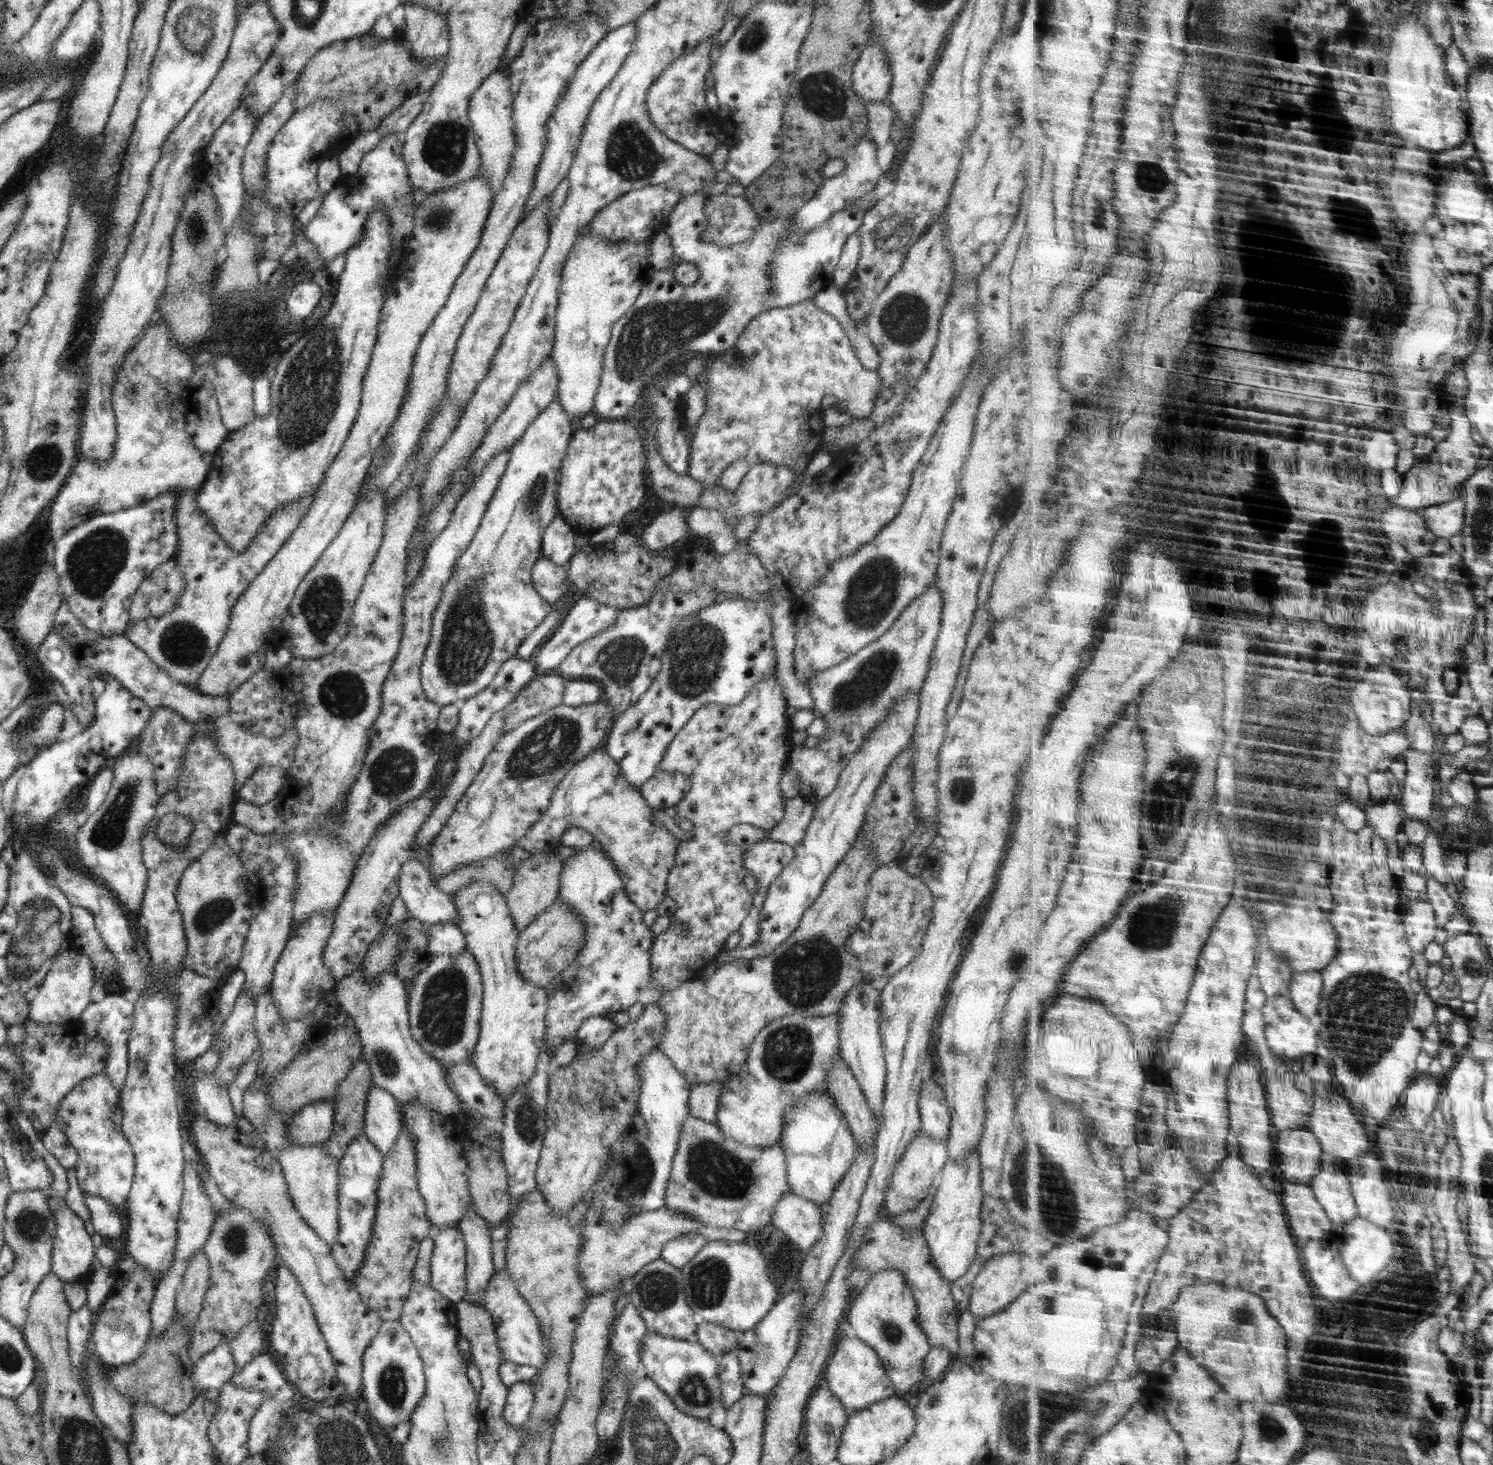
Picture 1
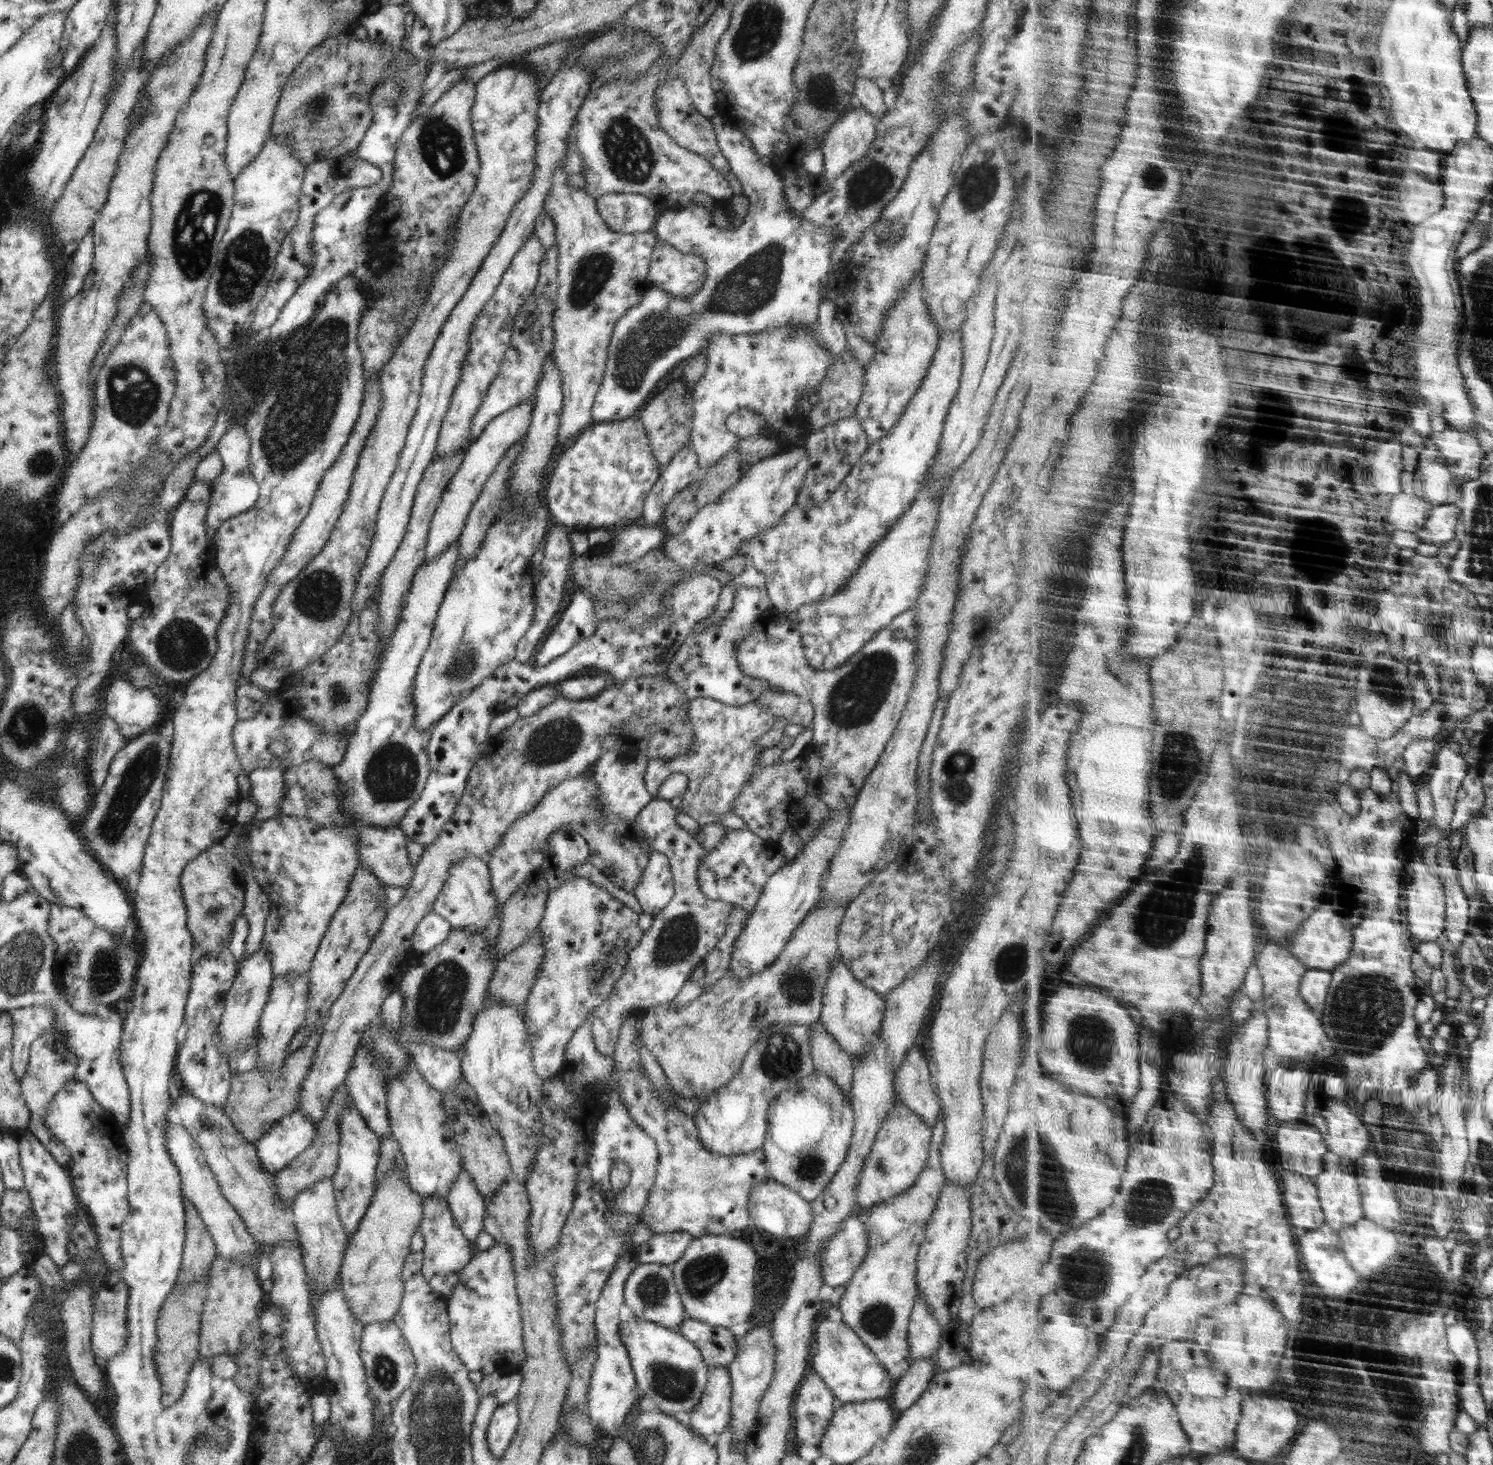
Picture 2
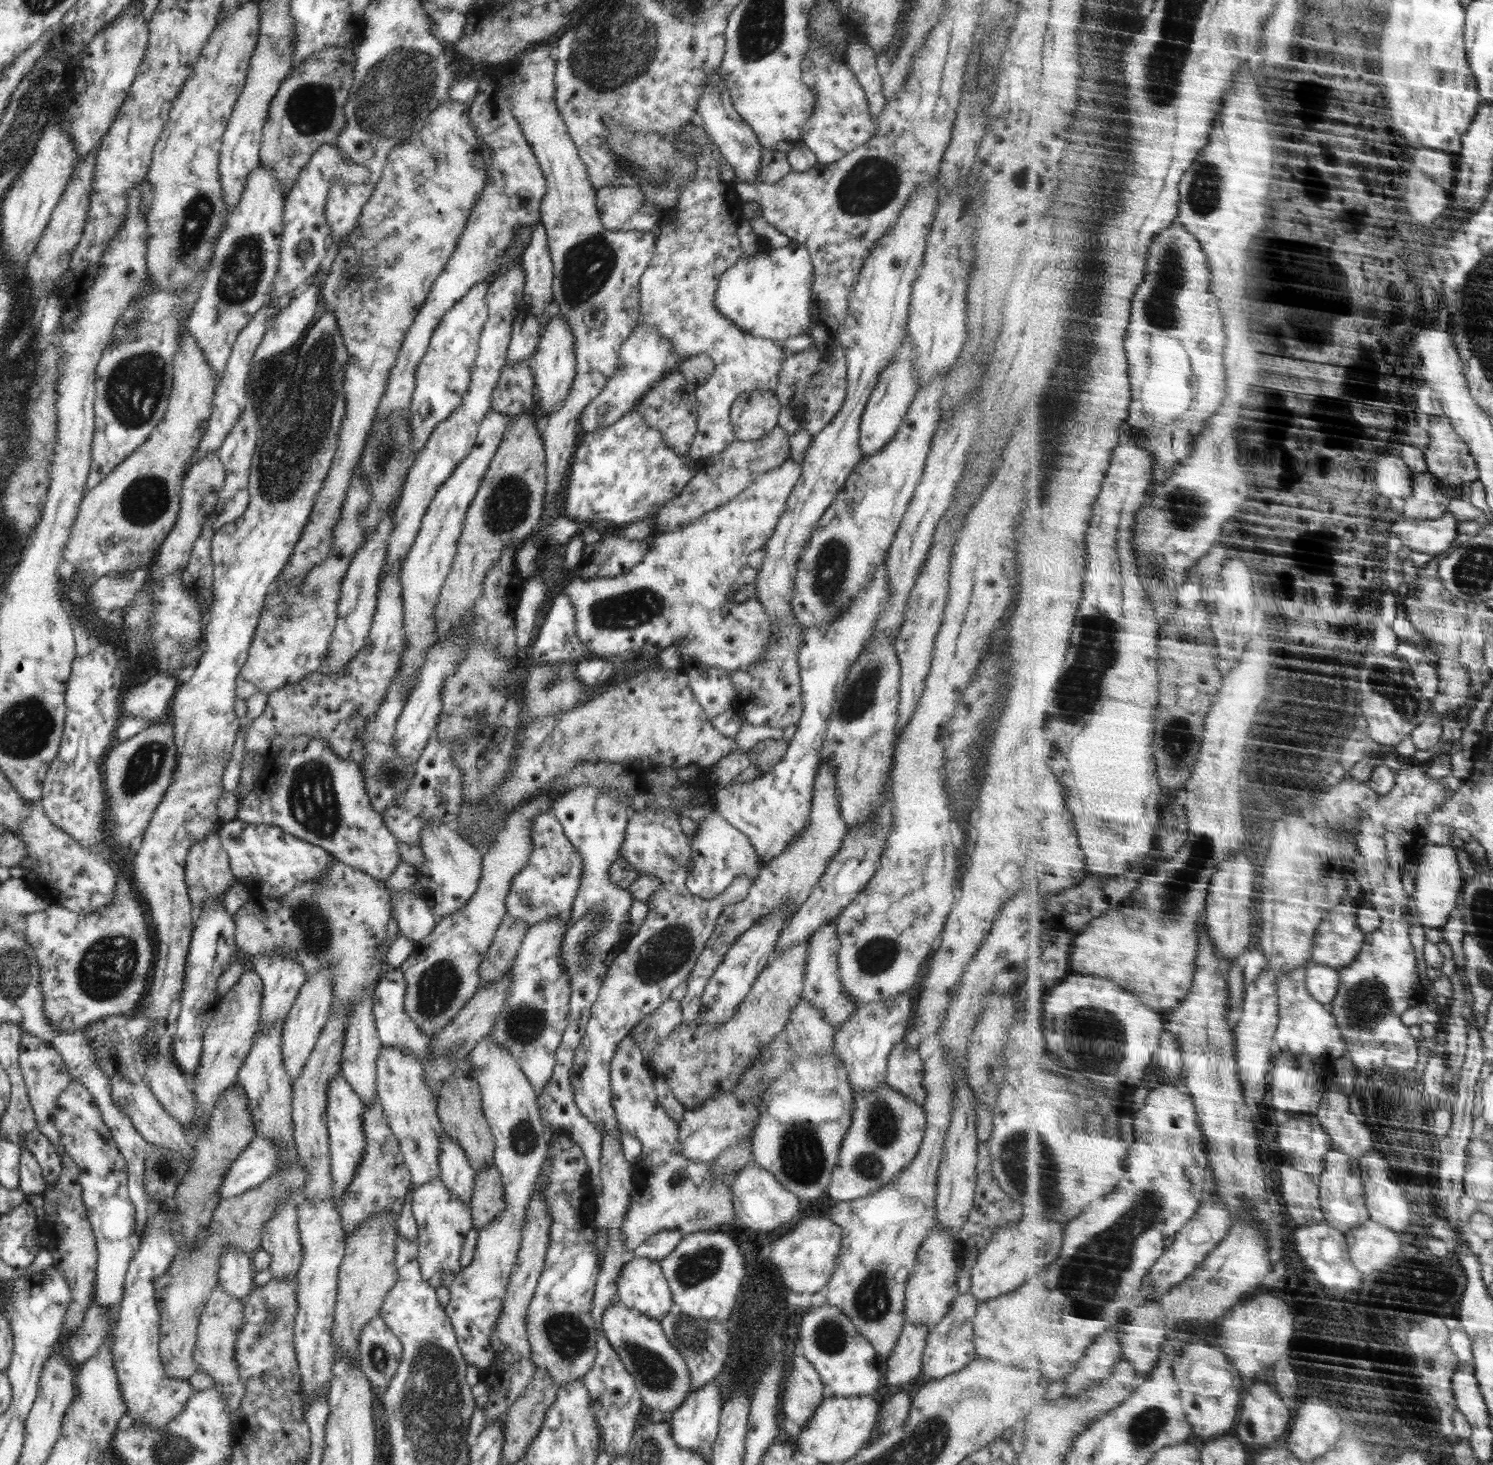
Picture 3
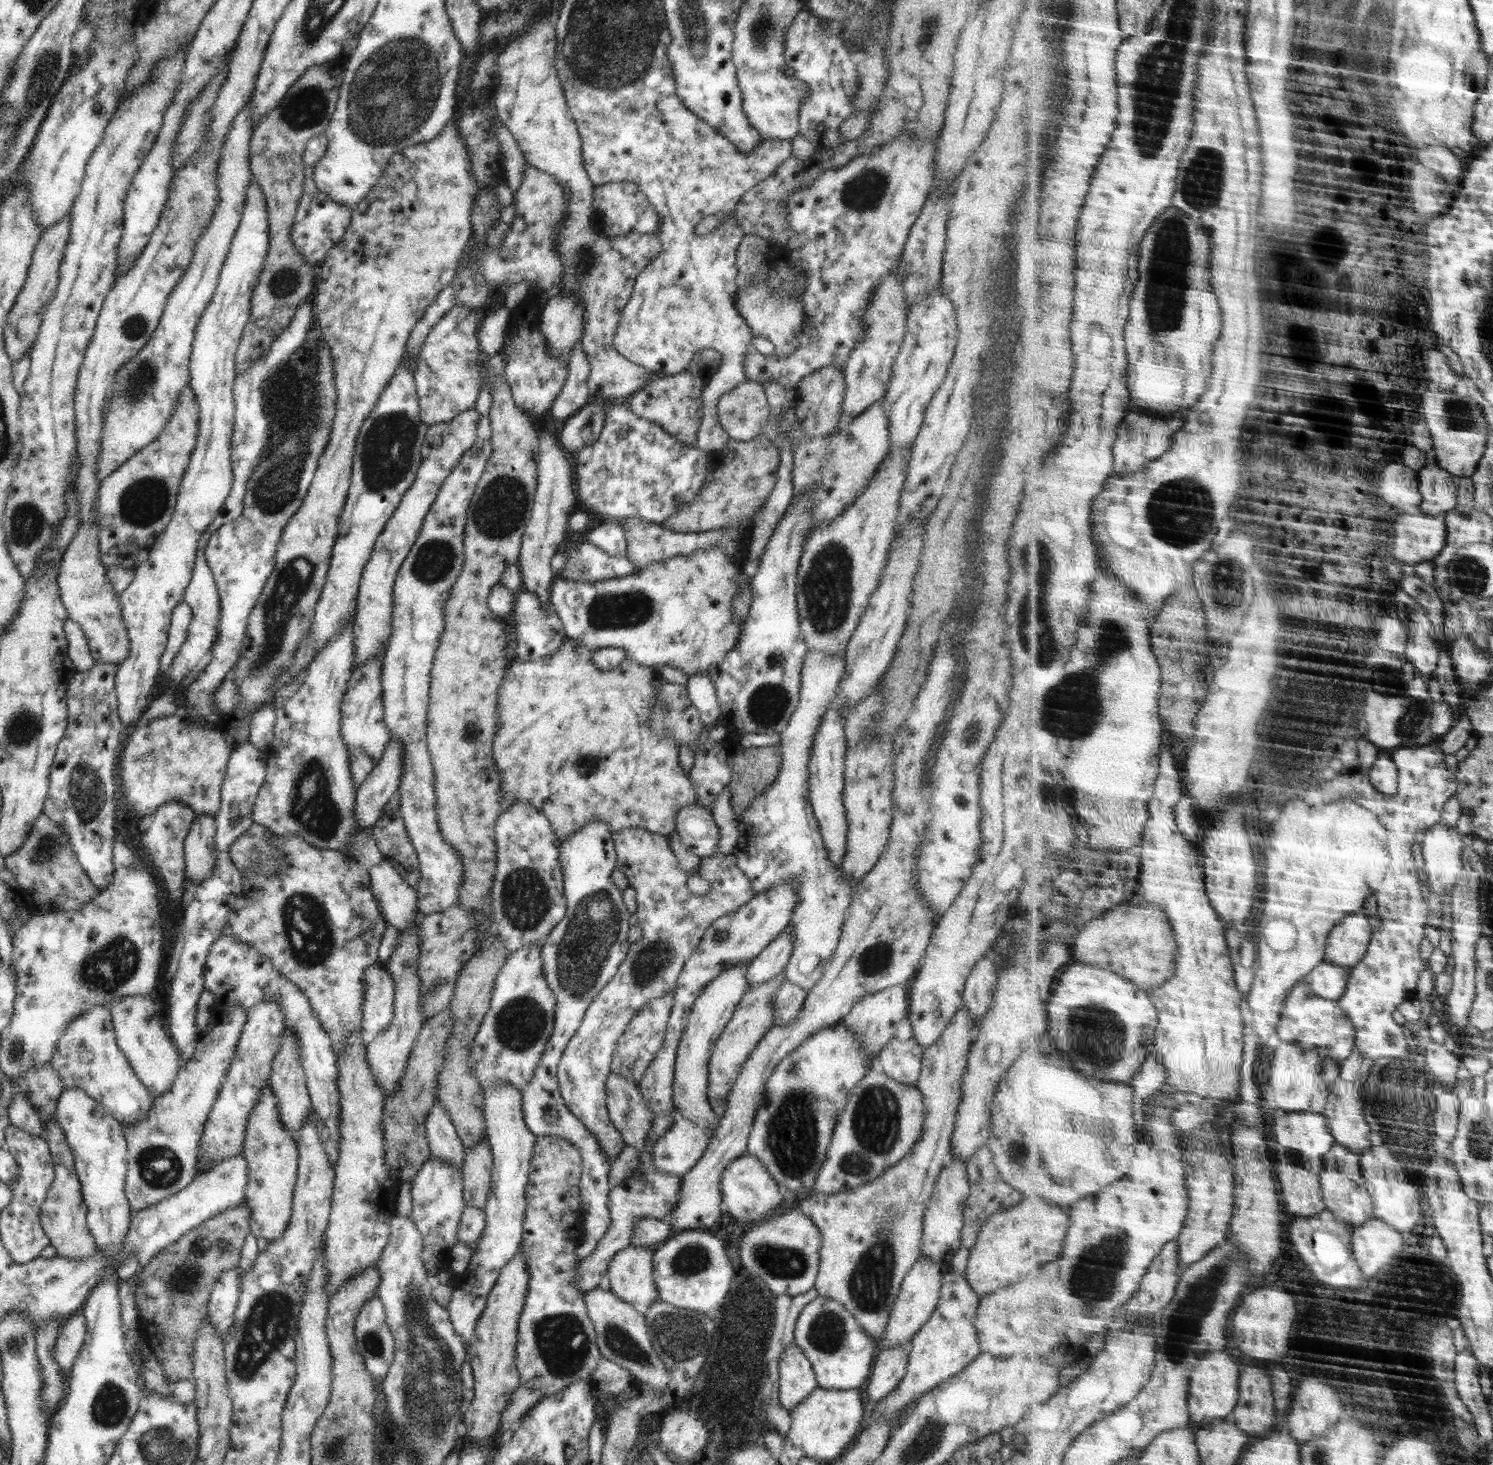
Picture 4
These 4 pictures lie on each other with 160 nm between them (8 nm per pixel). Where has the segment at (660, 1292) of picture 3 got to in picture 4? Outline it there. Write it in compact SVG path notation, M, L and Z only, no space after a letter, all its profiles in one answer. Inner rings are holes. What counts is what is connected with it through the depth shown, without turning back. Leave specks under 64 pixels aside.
M630 1245L614 1255L607 1268L610 1291L642 1313L659 1298L652 1276L652 1259L650 1249Z

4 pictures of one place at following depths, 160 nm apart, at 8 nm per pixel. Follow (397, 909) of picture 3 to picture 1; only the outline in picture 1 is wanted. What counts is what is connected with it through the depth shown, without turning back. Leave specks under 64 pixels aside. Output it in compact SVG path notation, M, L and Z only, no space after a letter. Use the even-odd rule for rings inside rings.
M454 923L431 924L426 931L427 952L433 955L457 955L467 950L465 936Z

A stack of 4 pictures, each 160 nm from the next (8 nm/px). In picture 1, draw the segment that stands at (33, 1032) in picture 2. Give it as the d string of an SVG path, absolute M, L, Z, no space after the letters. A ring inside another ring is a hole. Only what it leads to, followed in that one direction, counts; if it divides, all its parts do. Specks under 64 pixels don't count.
M73 946L66 951L62 951L51 964L44 982L39 986L38 994L34 1000L29 1002L29 1013L27 1020L33 1020L40 1026L76 1022L82 1011L90 1003L90 990L95 983L95 974L89 956L75 950Z

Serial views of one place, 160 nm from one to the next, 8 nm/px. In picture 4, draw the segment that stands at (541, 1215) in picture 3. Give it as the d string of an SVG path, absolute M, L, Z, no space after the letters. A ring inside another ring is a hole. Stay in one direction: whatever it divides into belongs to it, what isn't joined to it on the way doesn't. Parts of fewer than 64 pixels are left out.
M519 1250L516 1256L500 1269L496 1284L494 1284L492 1290L488 1293L485 1309L482 1311L481 1317L477 1320L475 1338L469 1342L467 1347L465 1346L467 1354L472 1357L471 1365L474 1378L474 1397L463 1417L464 1421L462 1424L464 1424L467 1429L462 1446L470 1442L486 1442L487 1440L491 1440L499 1428L499 1420L501 1414L505 1411L509 1396L520 1384L521 1376L519 1375L518 1367L516 1367L515 1352L518 1342L519 1318L524 1308L526 1293L528 1292L529 1278L530 1275L525 1258L523 1258L523 1254L521 1250Z

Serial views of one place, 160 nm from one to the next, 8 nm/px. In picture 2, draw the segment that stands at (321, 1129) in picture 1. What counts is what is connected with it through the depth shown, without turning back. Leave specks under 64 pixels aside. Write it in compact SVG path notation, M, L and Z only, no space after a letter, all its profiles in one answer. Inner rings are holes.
M294 1113L280 1118L256 1142L256 1151L262 1169L270 1174L286 1168L318 1135L318 1125L304 1113Z

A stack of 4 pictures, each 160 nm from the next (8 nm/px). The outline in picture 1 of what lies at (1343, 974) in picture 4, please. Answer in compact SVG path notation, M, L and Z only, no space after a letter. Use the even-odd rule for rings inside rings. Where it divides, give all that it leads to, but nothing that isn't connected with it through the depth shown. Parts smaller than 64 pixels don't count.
M1322 971L1296 972L1291 991L1298 1010L1309 1017L1320 1015L1324 989L1325 976Z

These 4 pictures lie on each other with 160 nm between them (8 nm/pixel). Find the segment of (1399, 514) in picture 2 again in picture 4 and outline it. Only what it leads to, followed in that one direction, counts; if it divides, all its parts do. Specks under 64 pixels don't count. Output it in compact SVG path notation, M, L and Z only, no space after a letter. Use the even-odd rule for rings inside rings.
M1433 455L1428 466L1419 473L1423 494L1422 512L1429 515L1447 514L1460 506L1455 474L1438 464Z

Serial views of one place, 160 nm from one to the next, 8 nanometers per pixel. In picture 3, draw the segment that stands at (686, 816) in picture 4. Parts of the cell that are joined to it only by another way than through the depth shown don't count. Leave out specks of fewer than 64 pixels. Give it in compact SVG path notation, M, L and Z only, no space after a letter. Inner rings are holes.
M715 810L699 820L698 828L691 839L691 858L694 864L687 873L685 886L694 895L710 900L722 894L735 878L746 876L749 880L757 878L764 864L759 860L749 838L741 830L734 828Z

